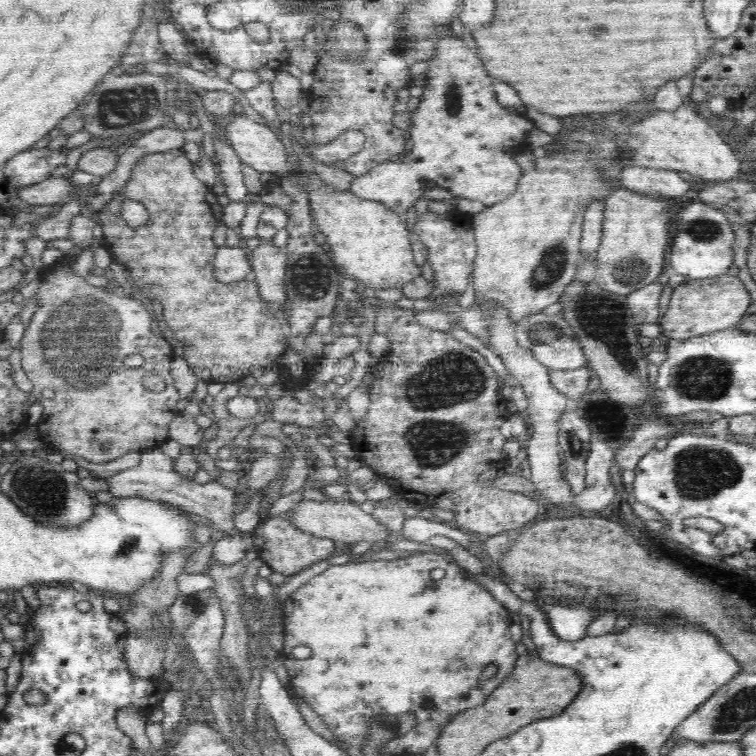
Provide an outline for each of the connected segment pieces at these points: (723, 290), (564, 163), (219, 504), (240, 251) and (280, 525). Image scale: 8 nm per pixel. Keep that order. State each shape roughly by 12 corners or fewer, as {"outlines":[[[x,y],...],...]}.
{"outlines":[[[738,276],[688,279],[660,316],[668,339],[730,327],[752,298]],[[687,102],[599,114],[472,216],[474,305],[558,303],[624,167],[740,175]],[[160,447],[104,479],[114,496],[163,500],[240,534],[234,491],[180,476]],[[244,245],[215,249],[213,277],[224,285],[250,274]],[[284,516],[256,528],[256,552],[286,577],[326,560],[332,539]]]}

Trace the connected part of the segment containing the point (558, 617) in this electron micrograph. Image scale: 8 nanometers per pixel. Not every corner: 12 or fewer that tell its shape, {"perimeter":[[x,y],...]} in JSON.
{"perimeter":[[546,604],[541,610],[562,641],[587,637],[596,610]]}

